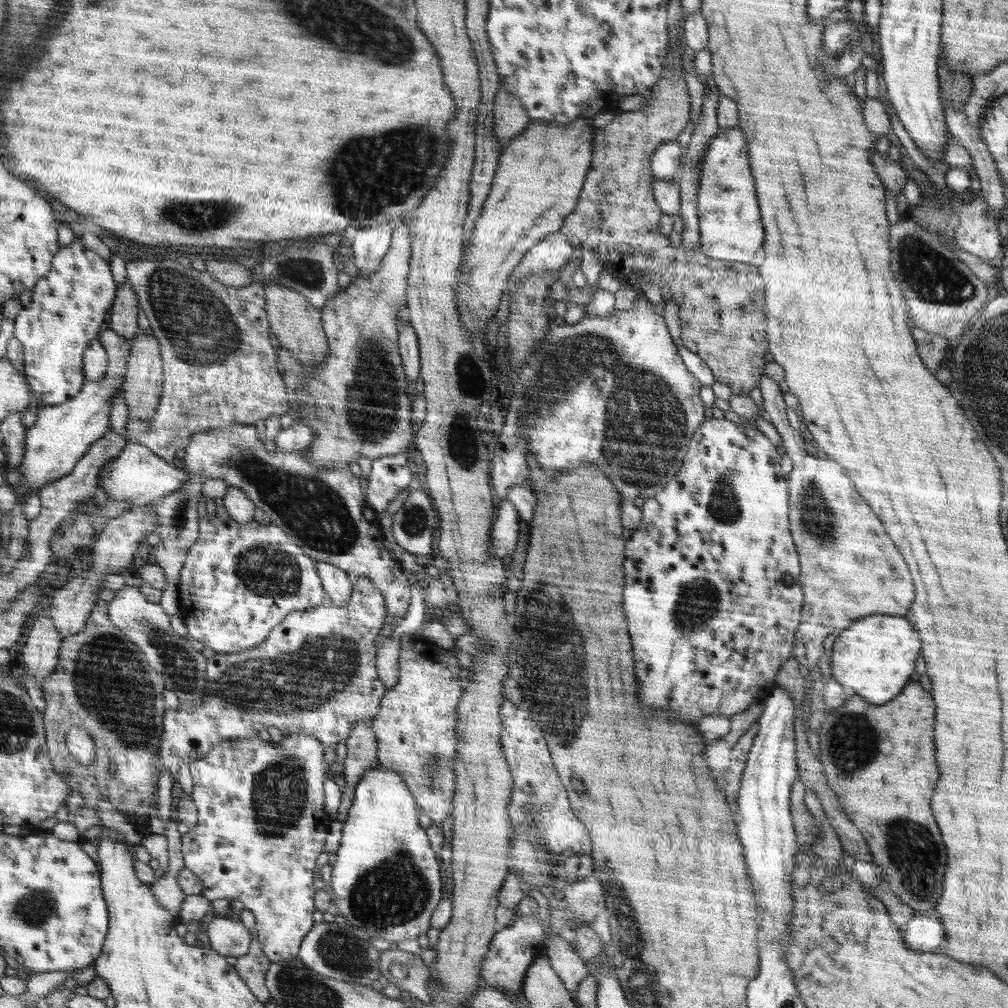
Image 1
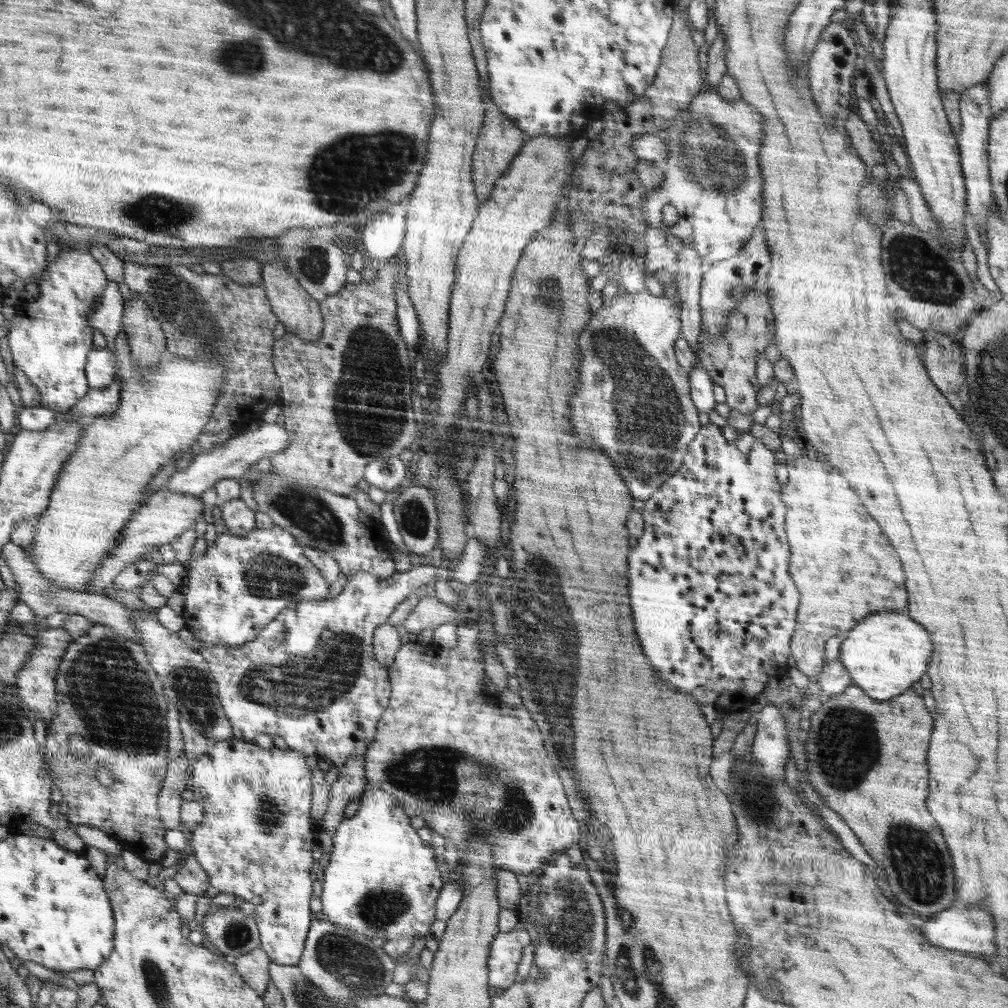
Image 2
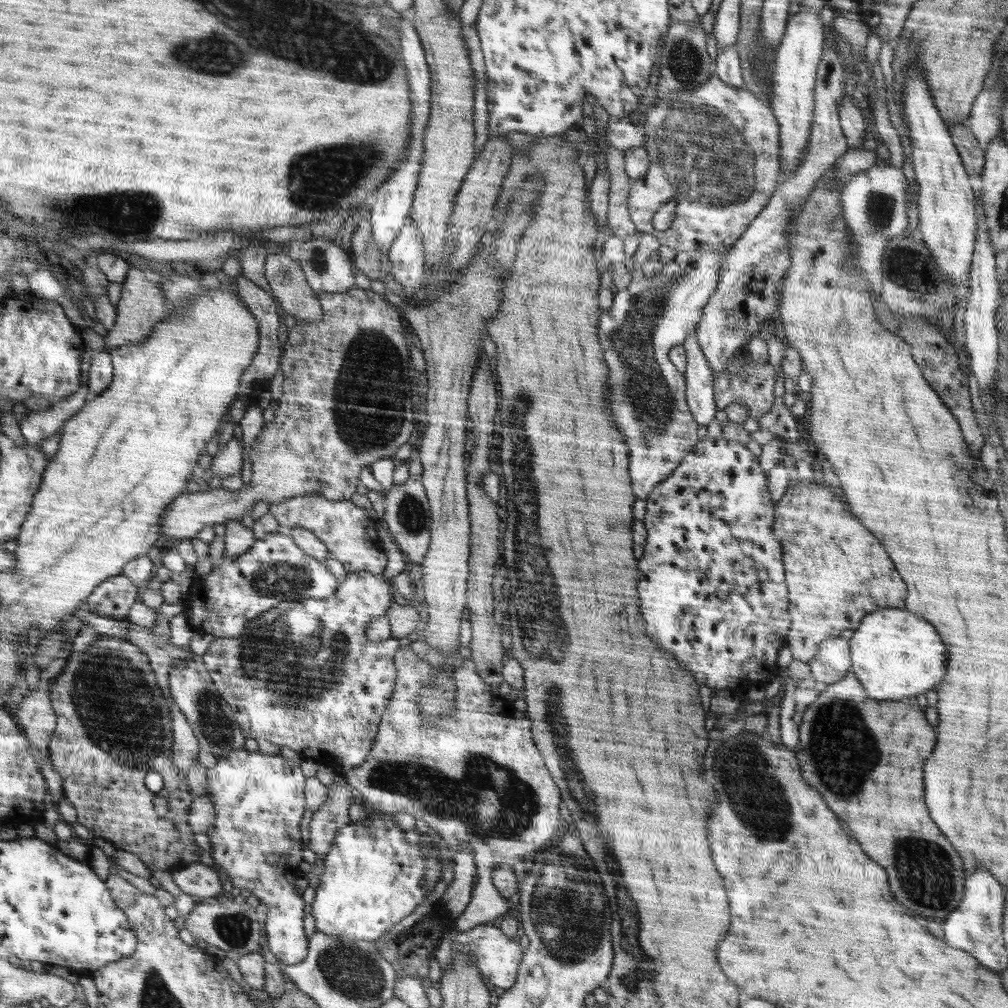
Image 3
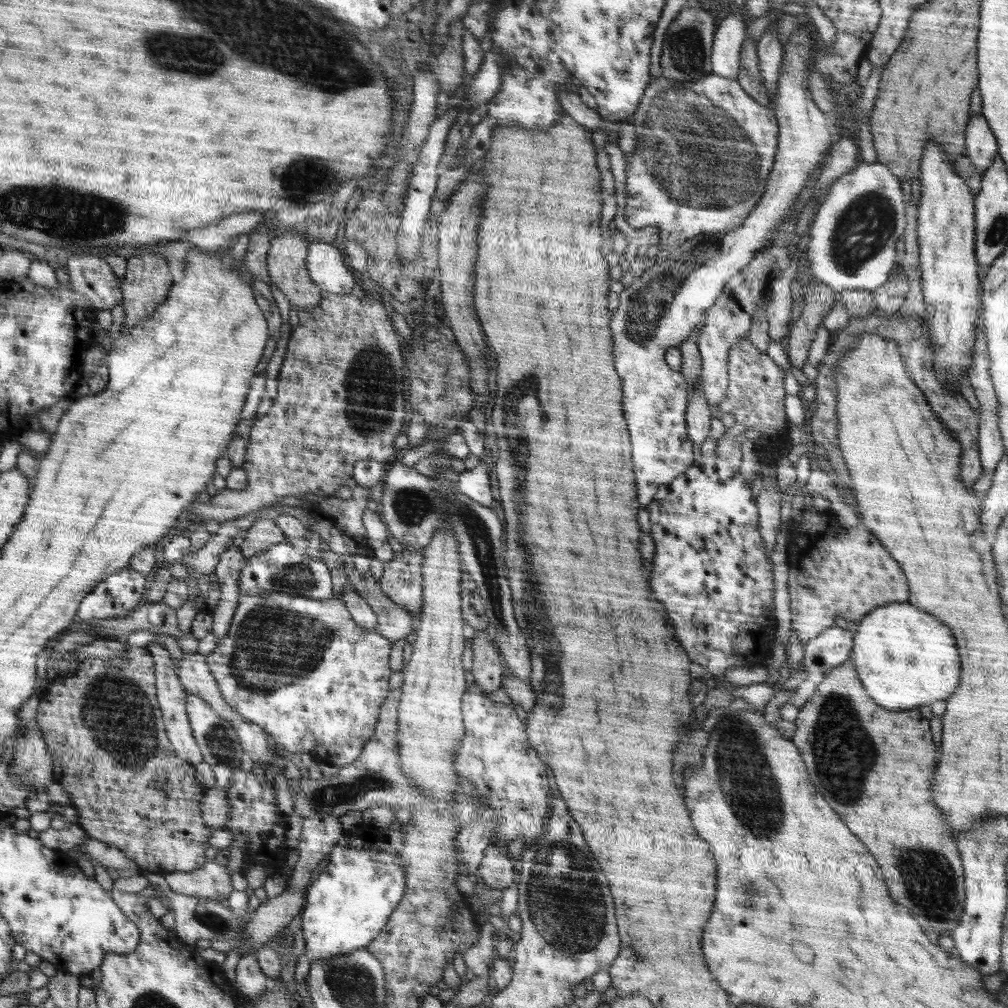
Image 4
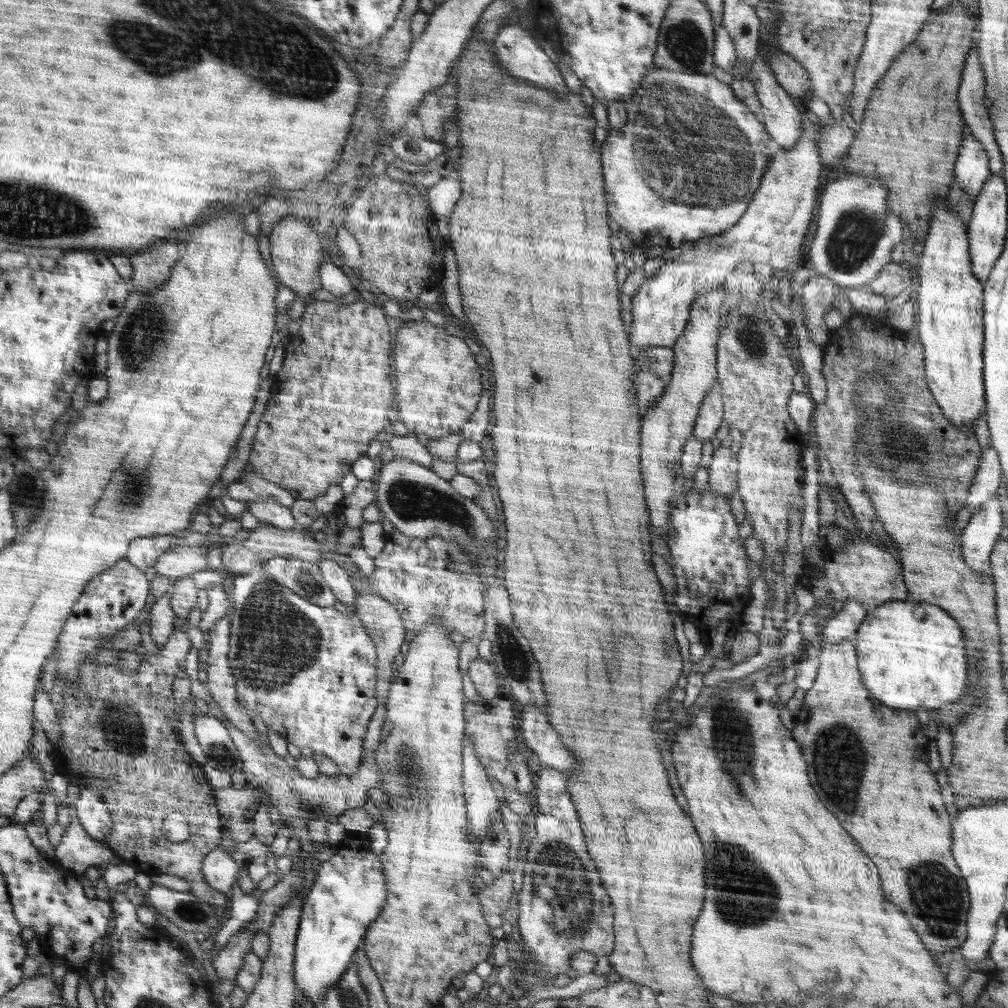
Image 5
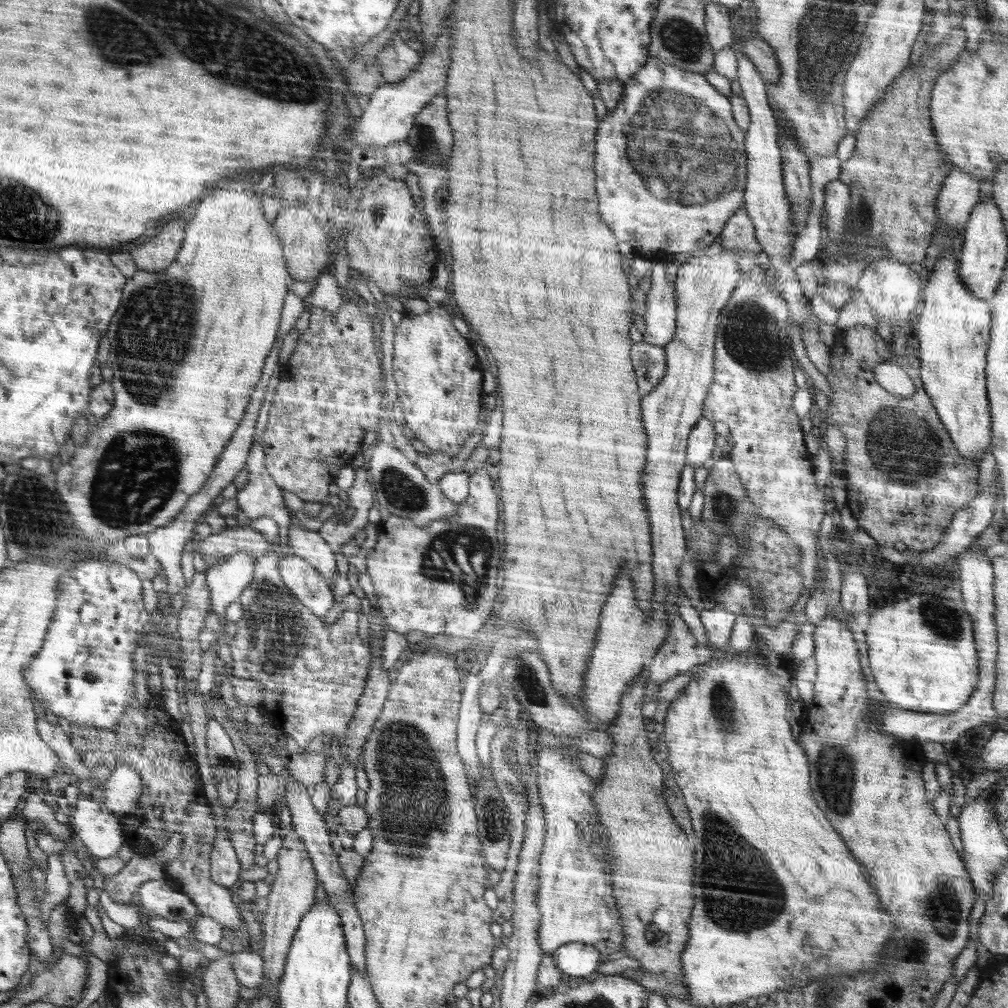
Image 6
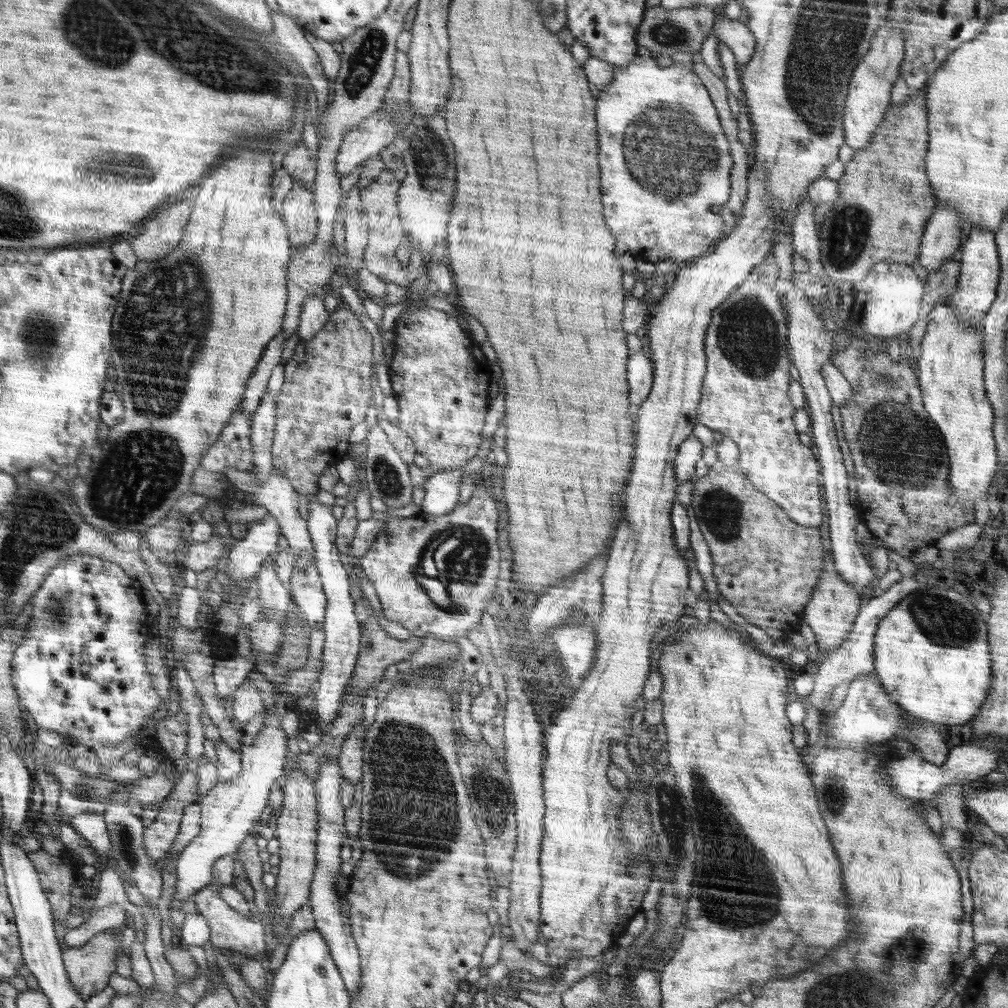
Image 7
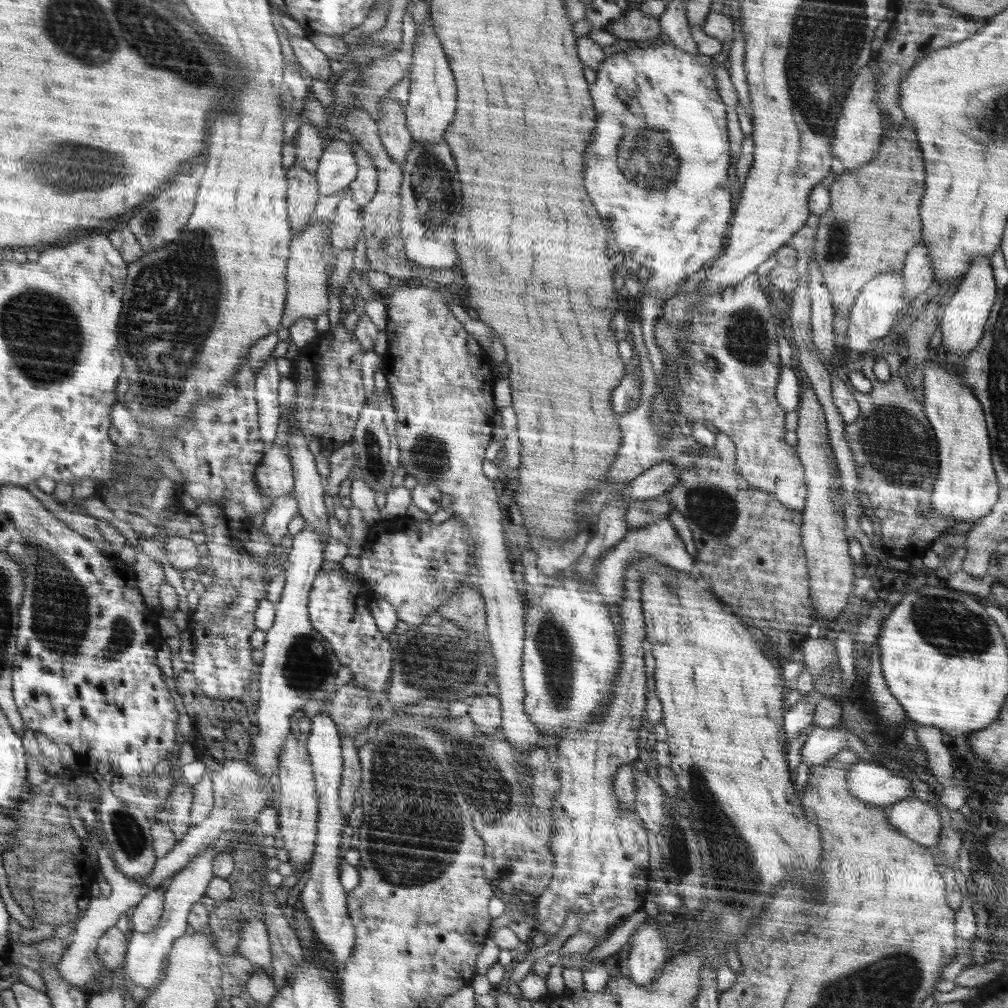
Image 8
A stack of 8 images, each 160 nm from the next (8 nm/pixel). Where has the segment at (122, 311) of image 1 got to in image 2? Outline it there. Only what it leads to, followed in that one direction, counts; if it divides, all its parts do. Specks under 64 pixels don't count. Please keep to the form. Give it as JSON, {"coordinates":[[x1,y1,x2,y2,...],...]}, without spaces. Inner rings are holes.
{"coordinates":[[124,328,116,335,114,340,114,355,120,367,119,375,121,376,121,393,119,398,119,407,117,412,113,416,97,416,93,418,88,424,84,425,84,429,81,430,81,436,77,449,71,454,71,458,65,462,64,469,61,470,59,478,57,478,57,484,52,489,51,498,47,509,34,519,35,533,32,544,28,546,30,549,30,560,35,564,36,570,43,574,44,578,48,578,56,588,66,588,66,590,85,591,88,582,92,580,92,576,96,572,96,568,100,568,100,564,104,562,104,558,108,558,114,550,116,550,117,542,119,541,119,534,123,533,124,528,127,526,127,522,134,517,135,510,140,508,140,504,147,502,149,498,142,498,144,496,144,488,148,486,148,482,152,480,152,476,167,465,171,460,178,458,178,454,190,446,194,446,197,440,196,436,202,432,202,428,210,420,212,414,212,408,215,408,216,399,221,393,221,386,223,385,223,368,221,362,224,360,222,355,218,353,208,353,210,356,206,356,204,360,196,360,194,364,190,360,170,360,170,362,159,362,155,368,151,368,153,372,149,374,137,374,137,364,132,360,132,349,130,348,129,339,124,332]]}

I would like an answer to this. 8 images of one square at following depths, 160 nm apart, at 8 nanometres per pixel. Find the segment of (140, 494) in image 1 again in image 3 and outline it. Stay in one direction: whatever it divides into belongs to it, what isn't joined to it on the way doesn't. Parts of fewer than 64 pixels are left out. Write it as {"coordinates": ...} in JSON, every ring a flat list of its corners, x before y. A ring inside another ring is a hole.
{"coordinates":[[233,436,219,448,219,452,211,460,212,472,207,477,221,476,223,479,233,474,241,474,242,460,244,460,244,443]]}

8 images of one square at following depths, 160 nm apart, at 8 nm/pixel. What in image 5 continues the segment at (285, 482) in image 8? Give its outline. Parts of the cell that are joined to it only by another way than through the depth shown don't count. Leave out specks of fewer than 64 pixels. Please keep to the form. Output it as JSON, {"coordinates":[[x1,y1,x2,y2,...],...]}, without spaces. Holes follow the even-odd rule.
{"coordinates":[[320,555,320,561,316,566,323,572,323,578,328,583,331,591,336,594,336,599,344,606,355,606,357,596,349,575,340,568,336,561,330,559,330,555]]}

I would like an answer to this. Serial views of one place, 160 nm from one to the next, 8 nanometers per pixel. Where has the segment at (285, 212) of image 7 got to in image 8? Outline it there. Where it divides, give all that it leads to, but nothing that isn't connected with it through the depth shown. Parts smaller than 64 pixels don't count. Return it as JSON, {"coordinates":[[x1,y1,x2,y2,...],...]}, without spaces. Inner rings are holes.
{"coordinates":[[299,162,288,170,287,211,290,213,291,229,302,230,310,216,314,214,314,206,318,202,316,178,308,174]]}

